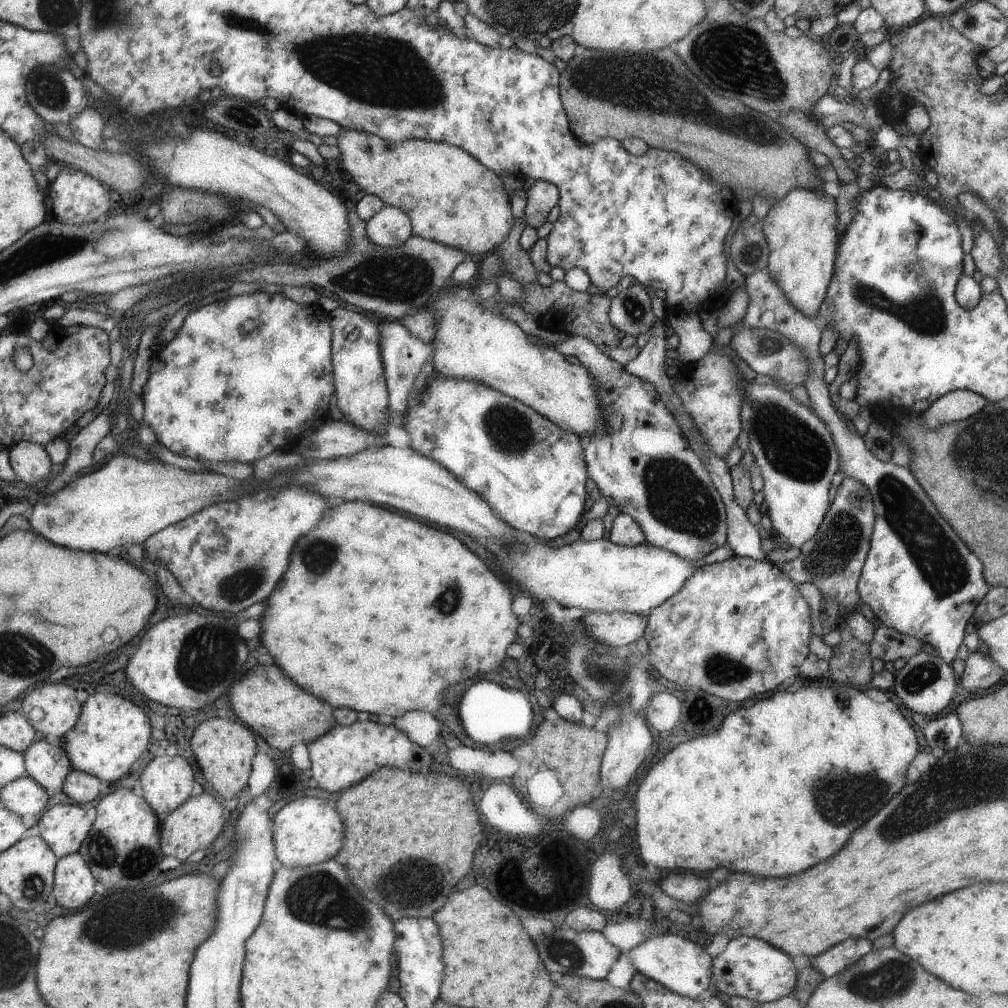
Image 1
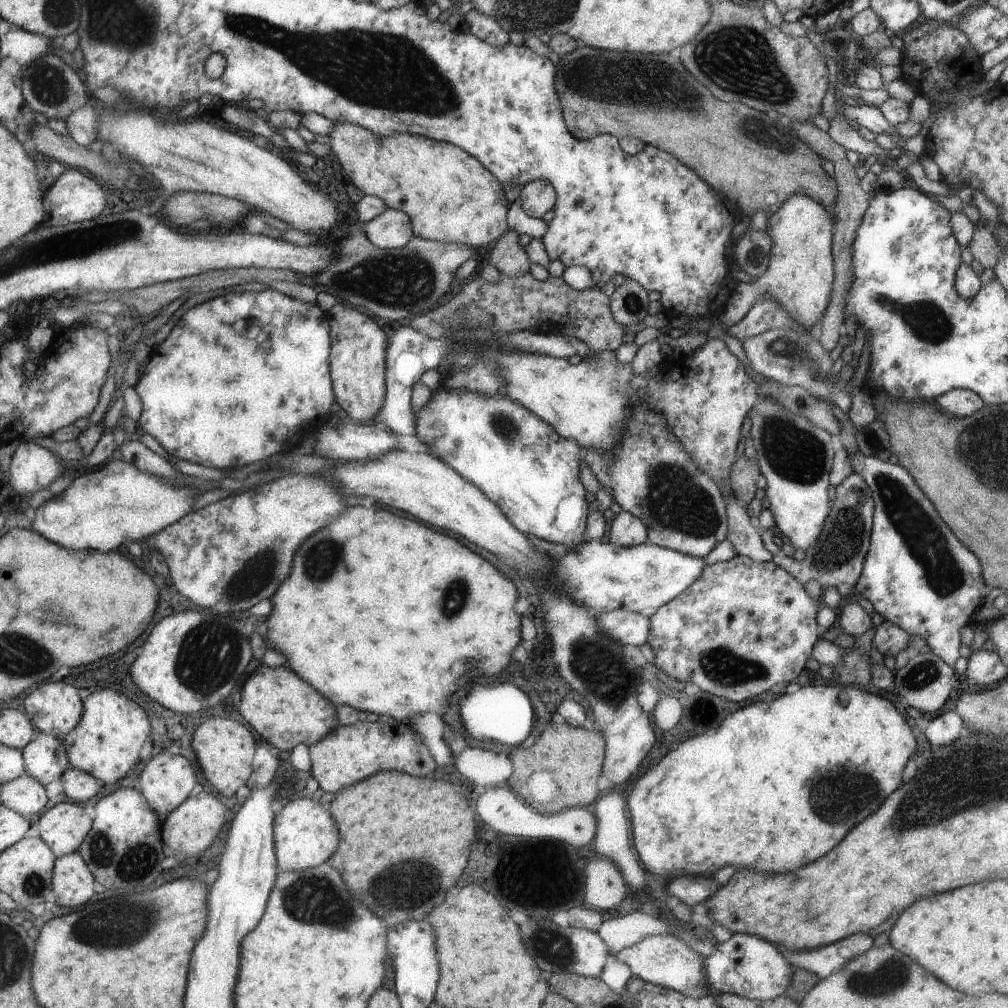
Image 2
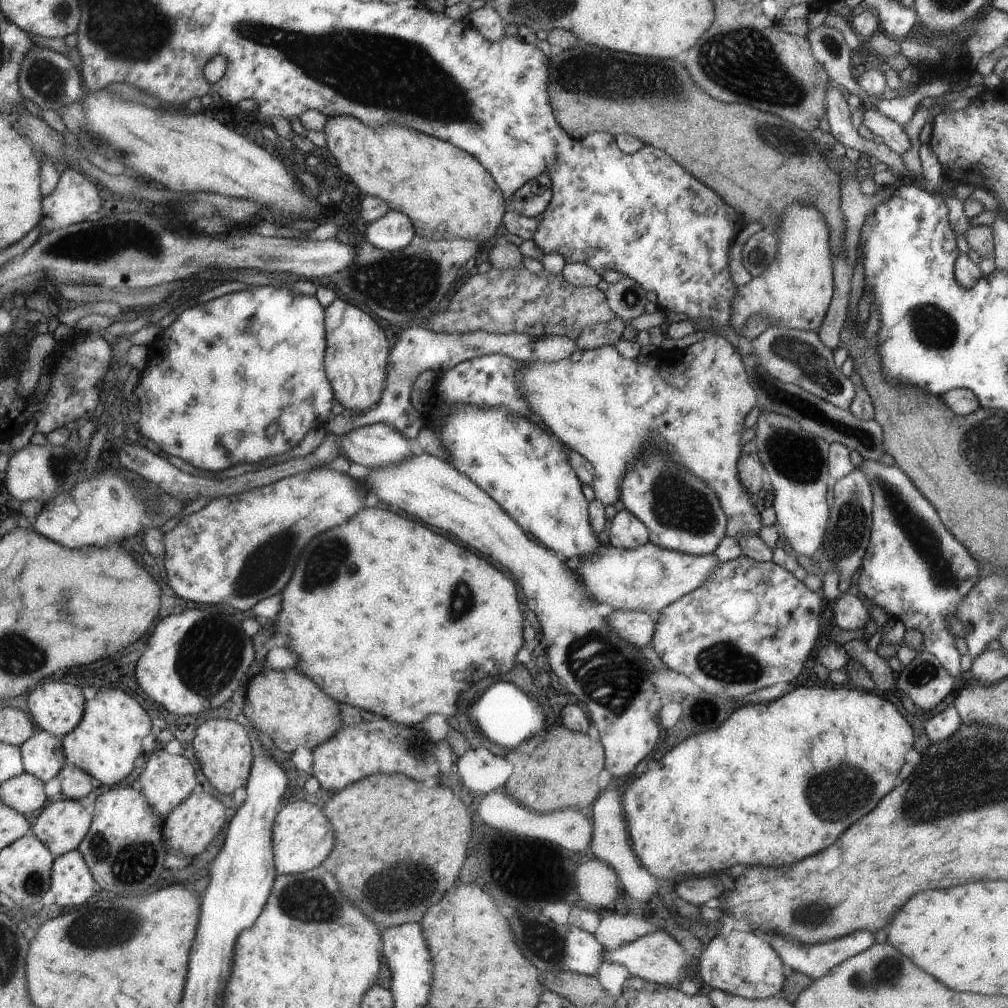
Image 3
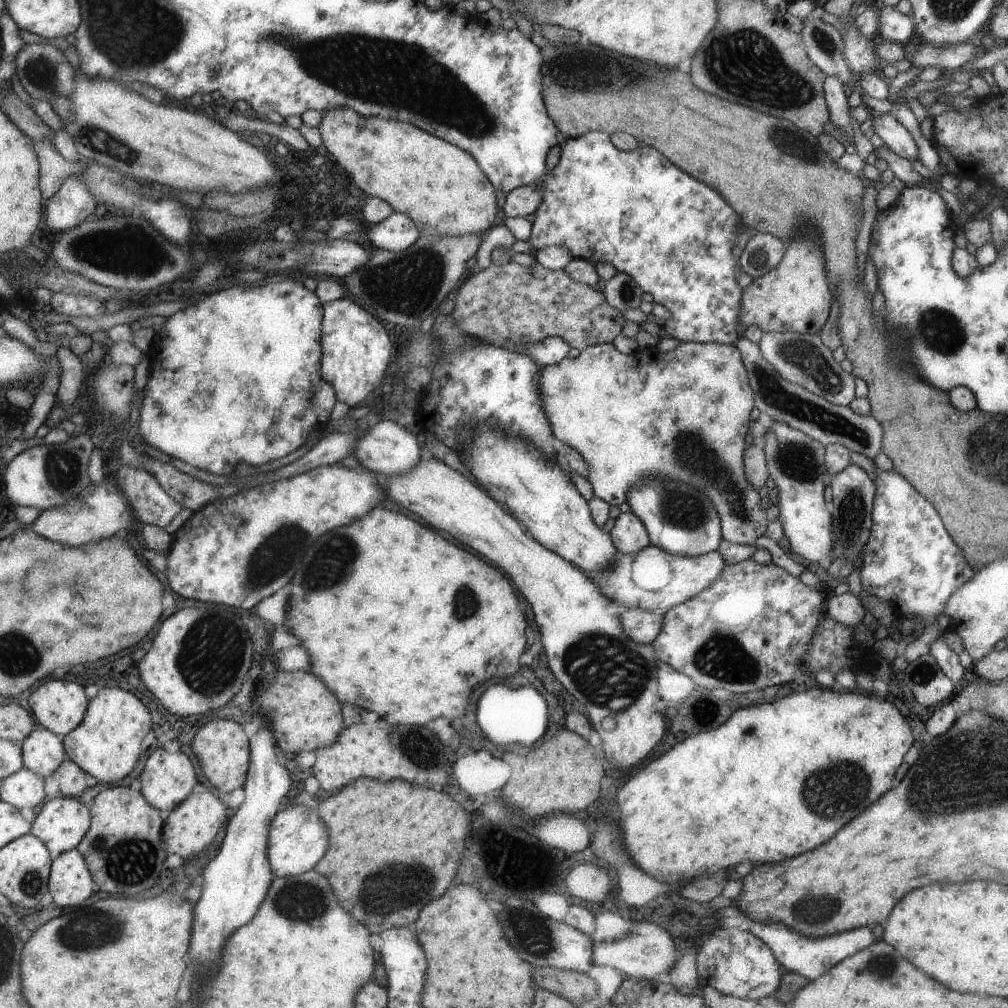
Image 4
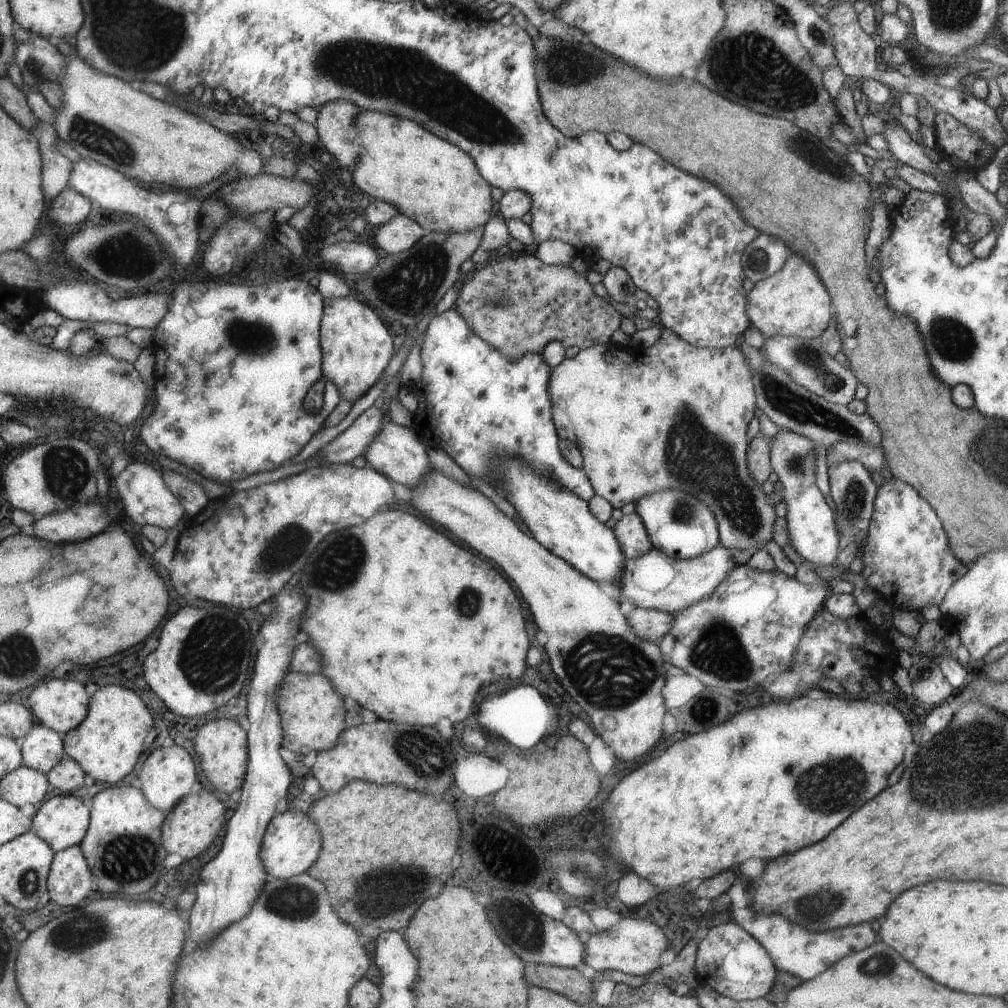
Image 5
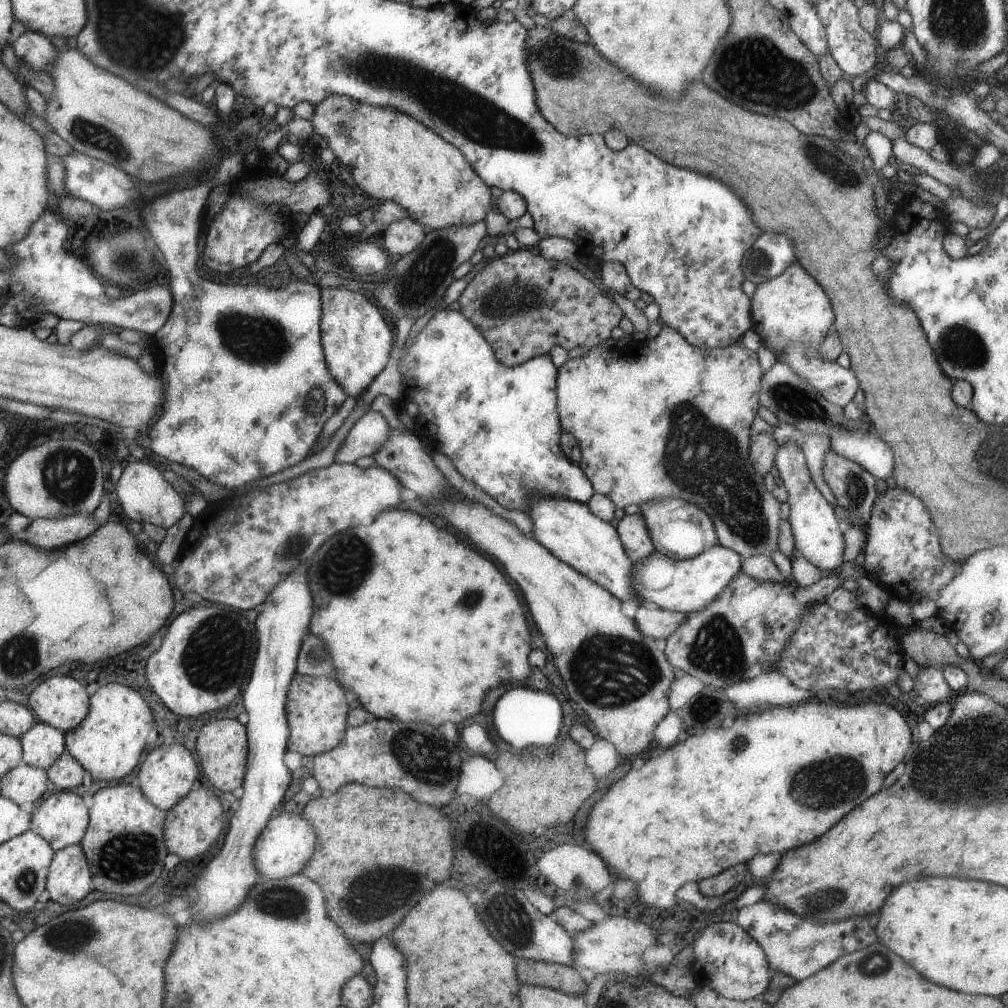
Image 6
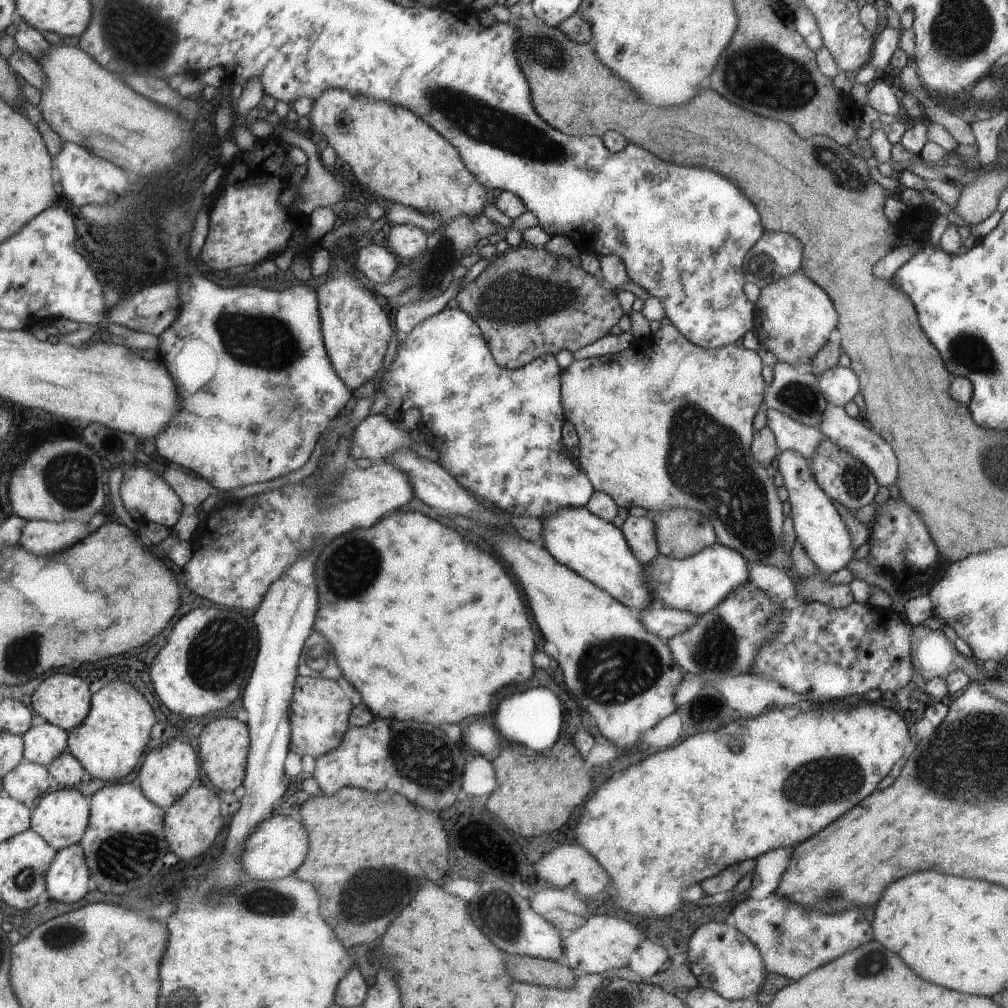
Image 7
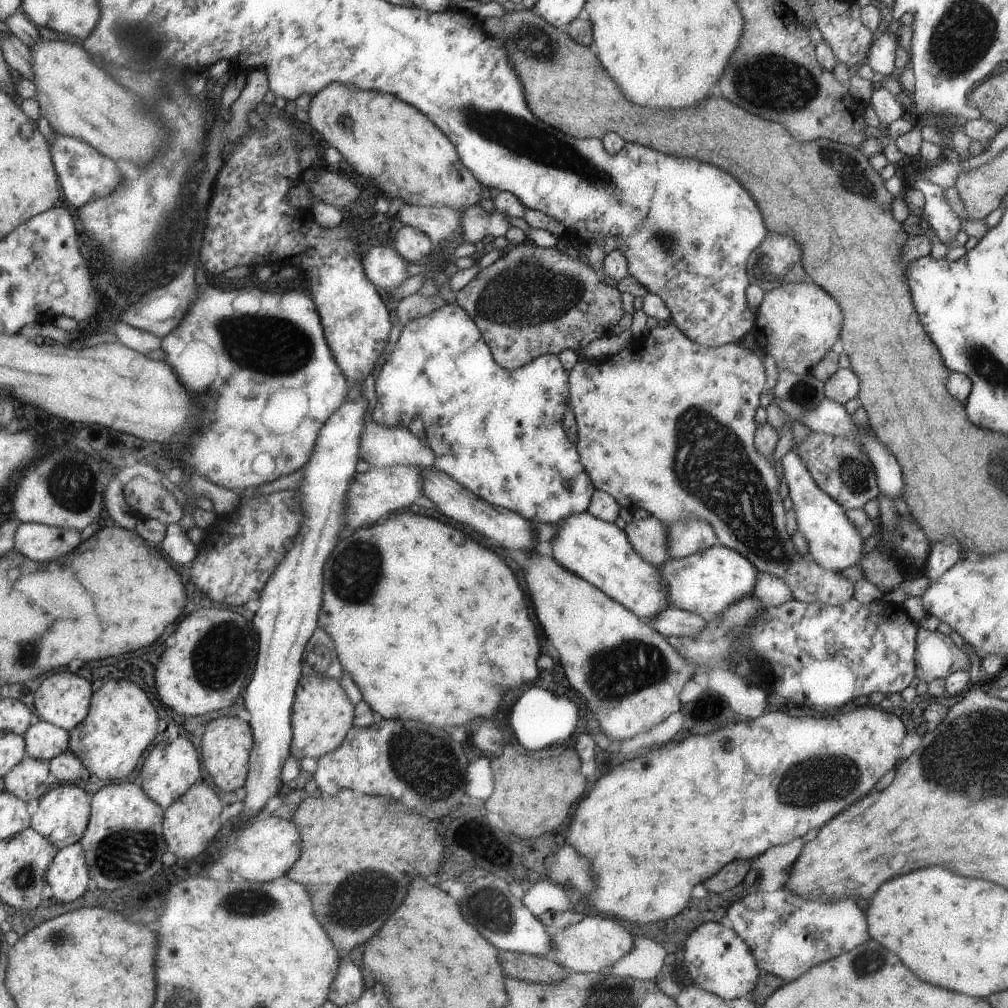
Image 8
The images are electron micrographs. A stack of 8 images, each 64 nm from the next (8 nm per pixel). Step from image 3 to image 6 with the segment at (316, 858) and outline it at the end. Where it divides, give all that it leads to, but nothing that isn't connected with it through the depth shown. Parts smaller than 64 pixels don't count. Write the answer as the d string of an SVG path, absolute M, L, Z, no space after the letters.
M285 812L266 822L254 844L254 865L263 879L284 879L297 874L313 857L315 845L313 827L301 815Z

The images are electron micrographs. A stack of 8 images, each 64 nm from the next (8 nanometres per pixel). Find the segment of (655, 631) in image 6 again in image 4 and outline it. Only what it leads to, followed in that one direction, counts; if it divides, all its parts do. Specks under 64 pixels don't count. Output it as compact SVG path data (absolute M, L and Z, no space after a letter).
M638 607L626 609L619 614L619 618L622 619L623 630L627 636L639 644L650 644L663 626L662 615Z

